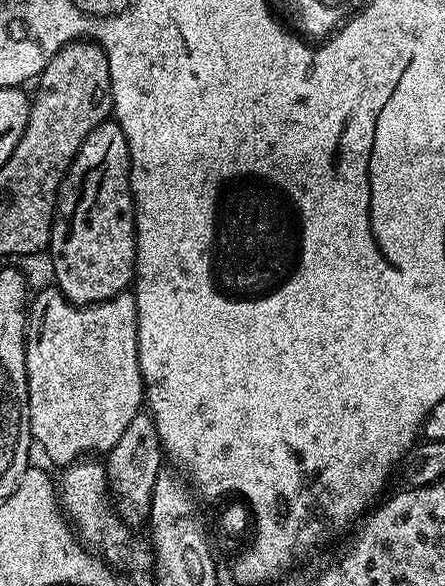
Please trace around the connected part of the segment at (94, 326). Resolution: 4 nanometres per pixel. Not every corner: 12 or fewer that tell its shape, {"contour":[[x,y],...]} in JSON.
{"contour":[[131,291],[35,293],[32,438],[107,454],[145,403]]}

